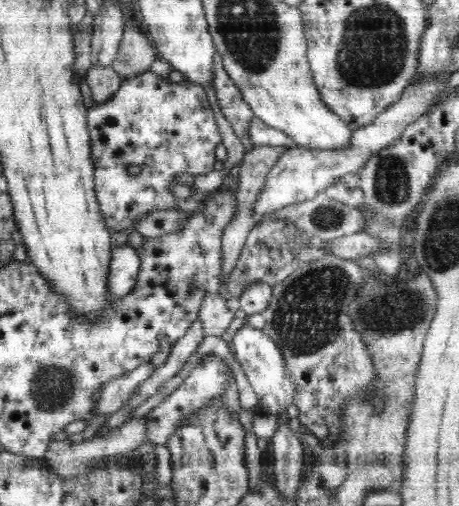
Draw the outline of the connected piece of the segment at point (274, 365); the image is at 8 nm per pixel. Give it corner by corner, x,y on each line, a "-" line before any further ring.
244,325
234,333
232,343
238,362
257,395
257,412
259,414
282,415
294,403
296,382
288,376
286,360
284,360
276,342
262,330

